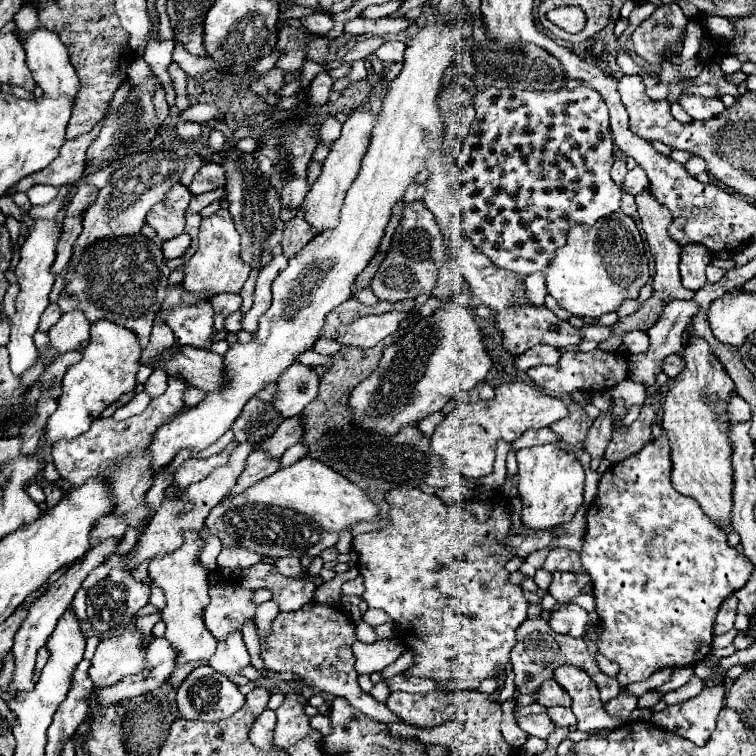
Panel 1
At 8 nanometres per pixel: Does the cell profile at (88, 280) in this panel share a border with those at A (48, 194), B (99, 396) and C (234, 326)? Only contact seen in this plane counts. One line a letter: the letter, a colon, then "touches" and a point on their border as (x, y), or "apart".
A: apart
B: touches (123, 327)
C: apart

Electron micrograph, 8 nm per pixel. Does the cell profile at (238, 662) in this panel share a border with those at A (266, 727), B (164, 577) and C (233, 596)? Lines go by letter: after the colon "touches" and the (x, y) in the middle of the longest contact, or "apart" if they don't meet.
A: apart
B: touches (213, 652)
C: touches (227, 634)

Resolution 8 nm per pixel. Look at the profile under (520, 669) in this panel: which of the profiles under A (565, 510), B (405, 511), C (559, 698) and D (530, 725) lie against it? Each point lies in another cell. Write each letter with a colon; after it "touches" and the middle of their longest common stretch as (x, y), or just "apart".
A: apart
B: touches (515, 638)
C: touches (542, 683)
D: apart

